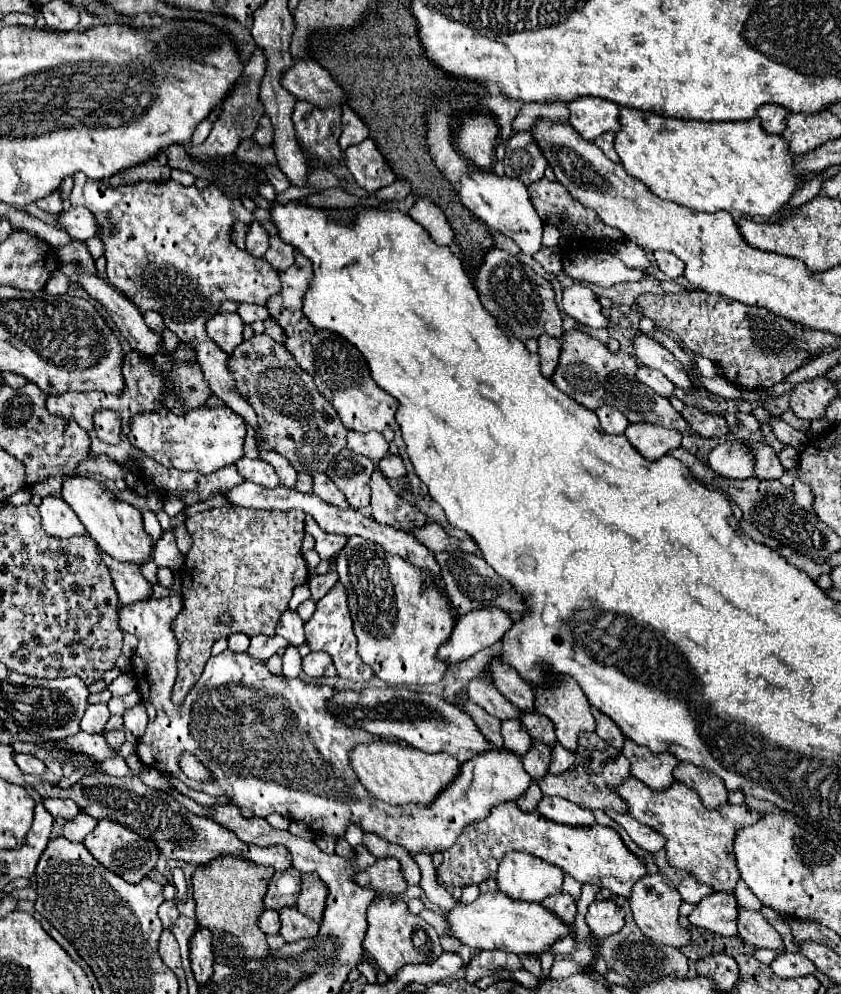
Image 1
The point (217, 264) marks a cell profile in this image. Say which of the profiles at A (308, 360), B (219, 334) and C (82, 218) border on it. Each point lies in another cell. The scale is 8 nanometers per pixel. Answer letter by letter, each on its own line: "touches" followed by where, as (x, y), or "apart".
A: touches (280, 290)
B: touches (212, 338)
C: touches (92, 215)

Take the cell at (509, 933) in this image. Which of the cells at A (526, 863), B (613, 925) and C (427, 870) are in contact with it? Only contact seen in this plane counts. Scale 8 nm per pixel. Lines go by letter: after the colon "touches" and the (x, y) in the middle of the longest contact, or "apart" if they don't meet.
A: touches (517, 899)
B: apart
C: touches (452, 907)

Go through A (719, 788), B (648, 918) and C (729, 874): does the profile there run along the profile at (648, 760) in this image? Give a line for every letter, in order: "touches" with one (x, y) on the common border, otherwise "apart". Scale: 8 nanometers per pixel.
A: touches (673, 769)
B: apart
C: touches (649, 785)

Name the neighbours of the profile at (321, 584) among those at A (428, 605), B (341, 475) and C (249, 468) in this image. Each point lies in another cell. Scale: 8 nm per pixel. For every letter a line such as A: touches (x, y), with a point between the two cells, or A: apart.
A: touches (336, 570)
B: apart
C: apart

